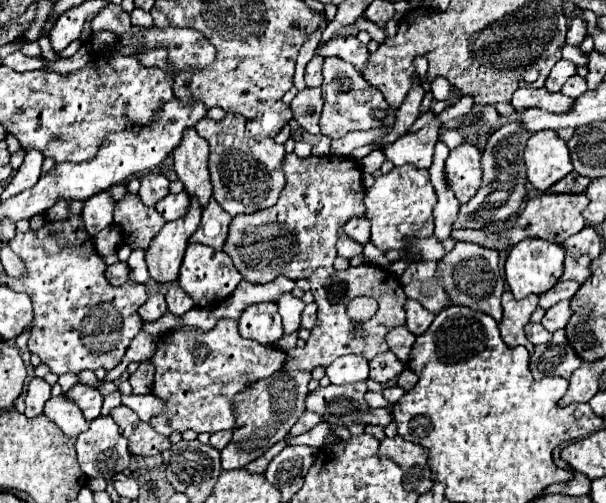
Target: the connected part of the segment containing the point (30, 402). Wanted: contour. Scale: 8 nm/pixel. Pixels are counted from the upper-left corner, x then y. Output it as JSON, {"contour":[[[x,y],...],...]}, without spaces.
{"contour":[[[34,378],[28,384],[28,390],[26,390],[26,410],[24,410],[26,418],[34,418],[34,416],[42,414],[44,404],[50,400],[50,390],[52,390],[52,386],[48,382],[44,382],[42,378]]]}

